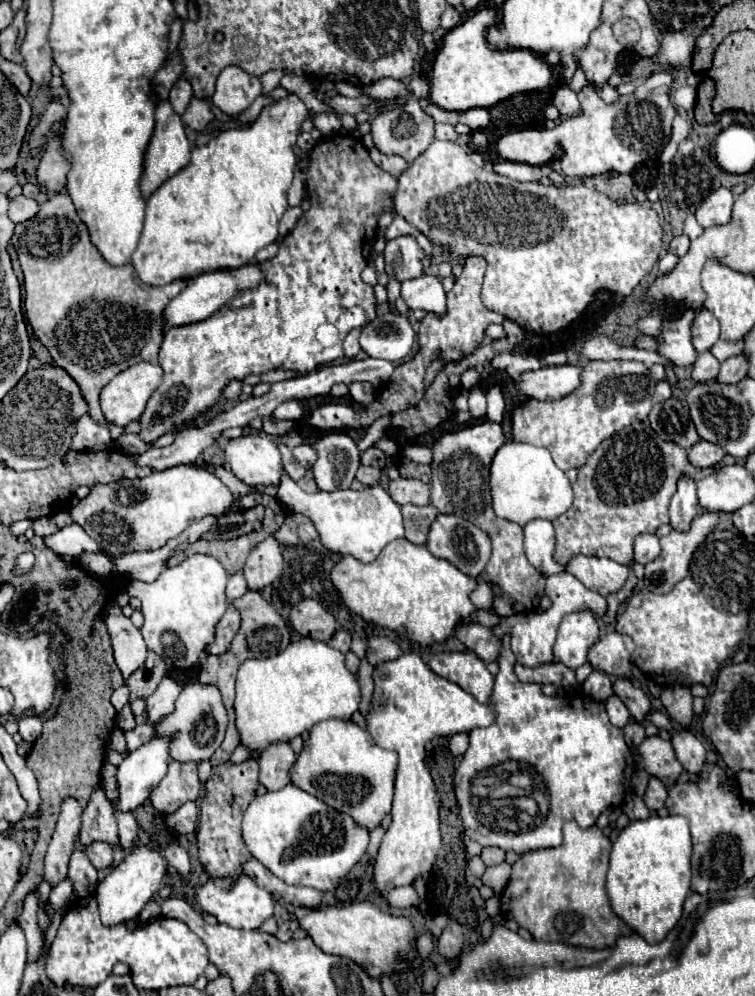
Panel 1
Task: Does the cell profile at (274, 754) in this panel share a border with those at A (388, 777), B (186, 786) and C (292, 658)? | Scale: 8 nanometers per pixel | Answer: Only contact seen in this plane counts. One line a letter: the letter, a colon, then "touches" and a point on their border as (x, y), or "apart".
A: touches (291, 767)
B: apart
C: touches (270, 744)

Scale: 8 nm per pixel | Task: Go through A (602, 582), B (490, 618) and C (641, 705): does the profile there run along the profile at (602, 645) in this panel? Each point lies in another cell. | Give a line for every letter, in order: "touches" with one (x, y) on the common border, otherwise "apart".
A: apart
B: apart
C: touches (622, 677)

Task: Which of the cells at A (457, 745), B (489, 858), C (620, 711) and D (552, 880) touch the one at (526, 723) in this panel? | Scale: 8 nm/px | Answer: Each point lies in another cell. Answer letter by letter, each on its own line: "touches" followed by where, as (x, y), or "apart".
A: touches (467, 747)
B: touches (496, 847)
C: touches (610, 720)
D: touches (562, 836)

